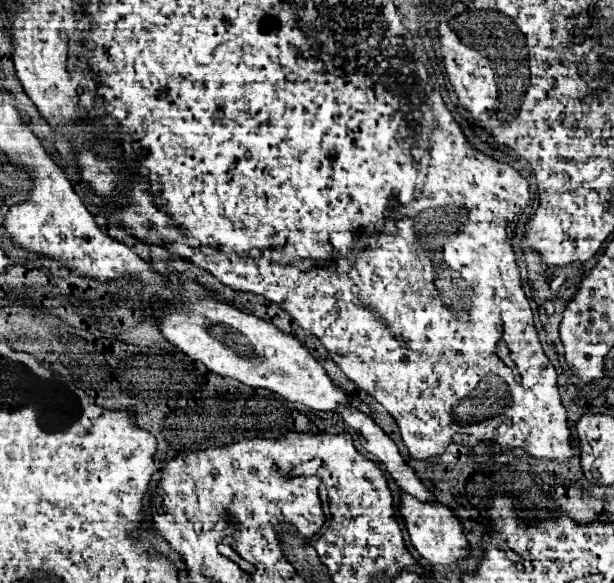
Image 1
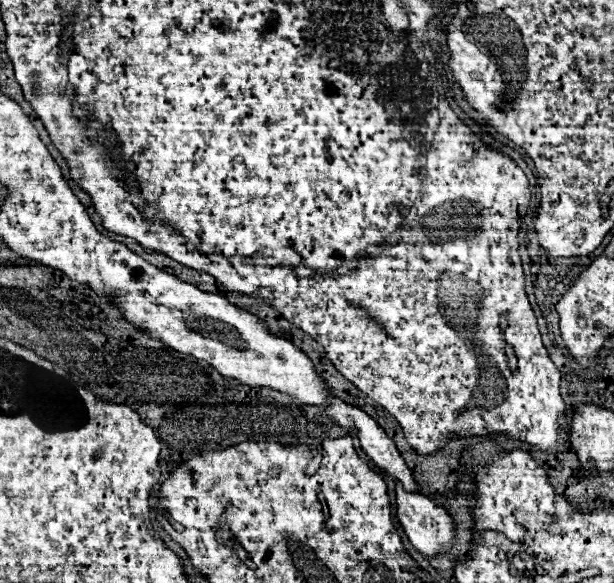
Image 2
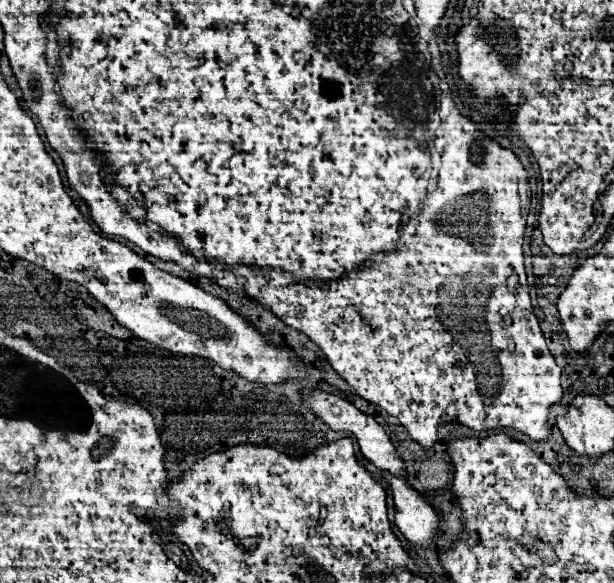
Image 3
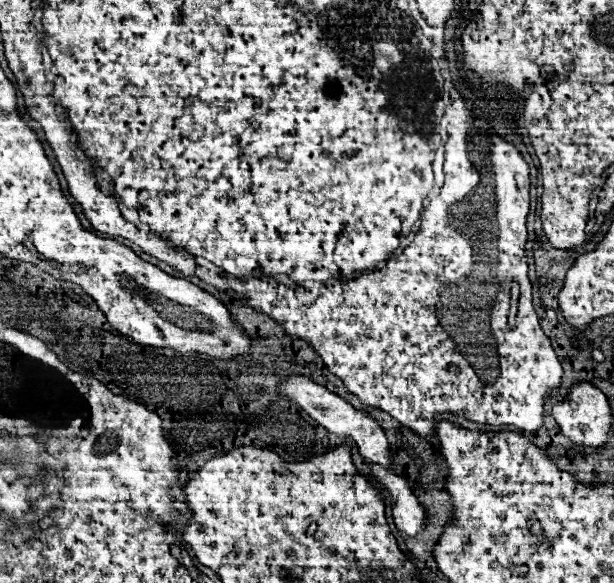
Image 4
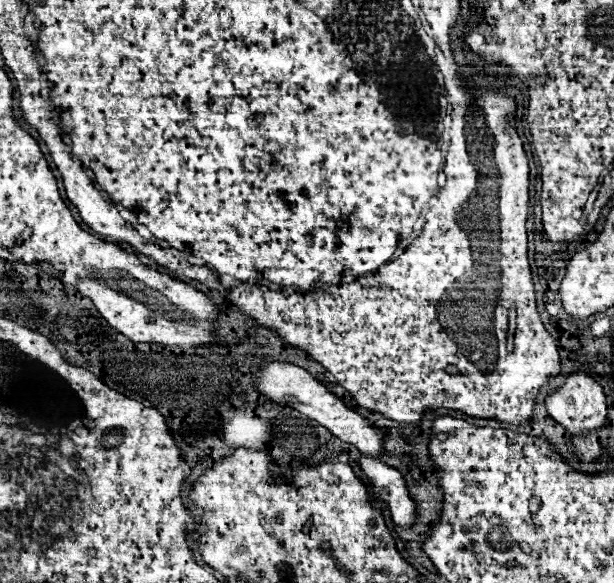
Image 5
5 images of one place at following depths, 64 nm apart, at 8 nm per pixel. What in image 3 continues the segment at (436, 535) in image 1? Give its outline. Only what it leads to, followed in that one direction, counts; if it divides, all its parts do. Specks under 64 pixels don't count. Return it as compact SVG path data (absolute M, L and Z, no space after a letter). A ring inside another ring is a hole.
M382 472L382 478L392 488L396 508L394 522L398 530L410 542L428 548L428 540L432 540L438 530L438 512L434 512L434 508L414 488L410 488L404 478L398 478L390 472Z

